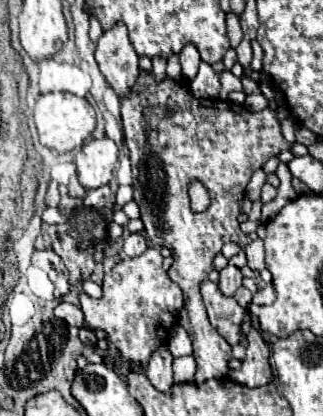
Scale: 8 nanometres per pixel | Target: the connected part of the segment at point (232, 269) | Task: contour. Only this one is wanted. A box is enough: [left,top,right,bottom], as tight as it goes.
[219,265,243,295]

